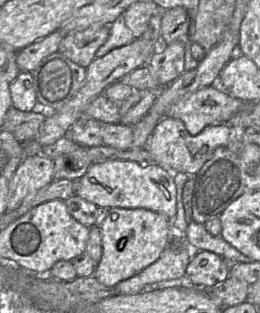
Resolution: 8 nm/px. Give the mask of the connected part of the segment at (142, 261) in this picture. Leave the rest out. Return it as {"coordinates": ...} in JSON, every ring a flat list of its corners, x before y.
{"coordinates":[[109,207,101,227,102,257,94,276,105,286,115,287,154,263,171,244,170,220,162,213,145,208]]}

